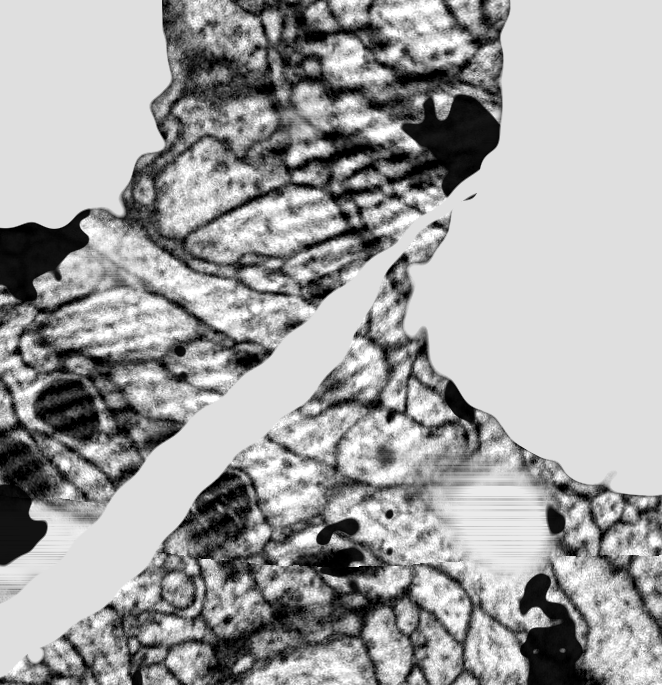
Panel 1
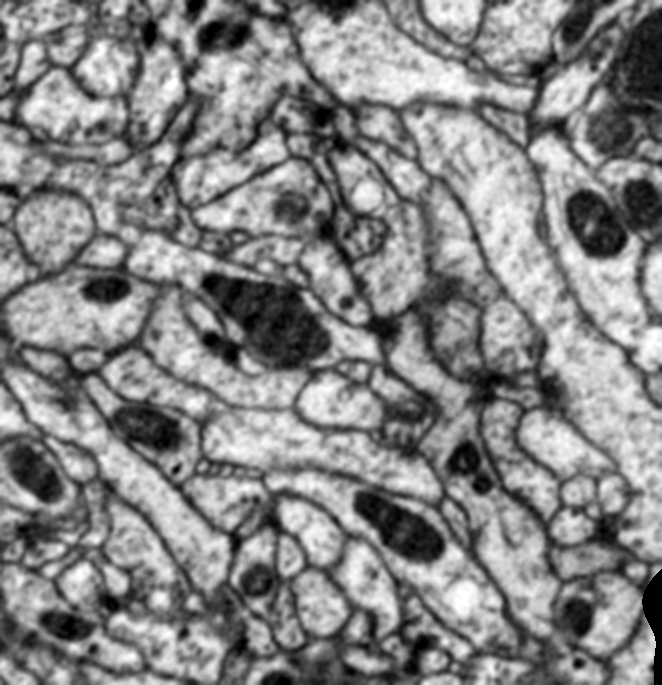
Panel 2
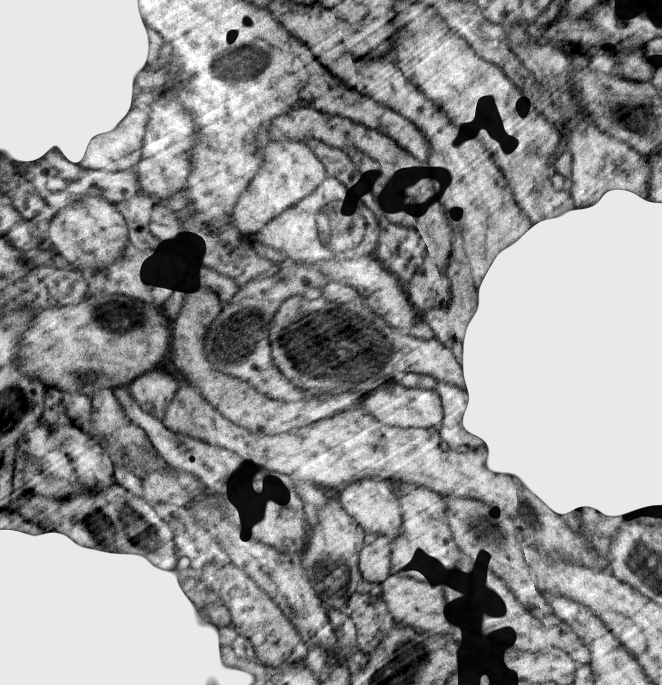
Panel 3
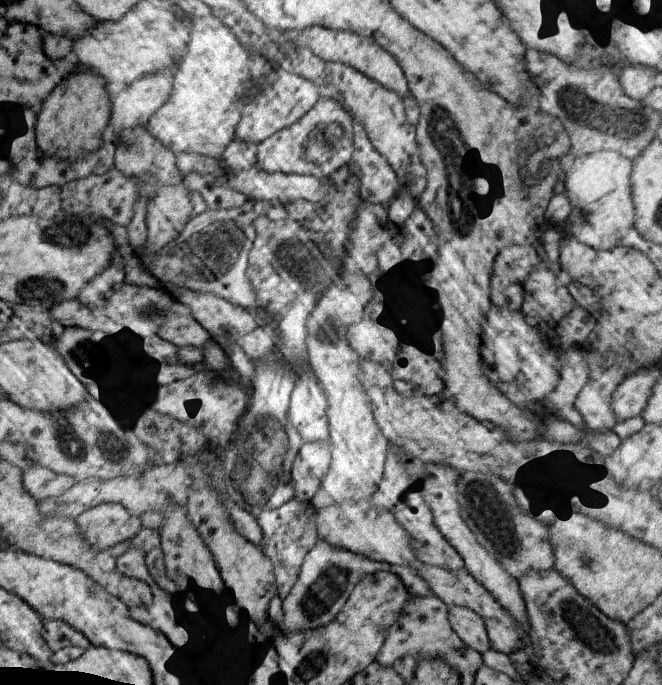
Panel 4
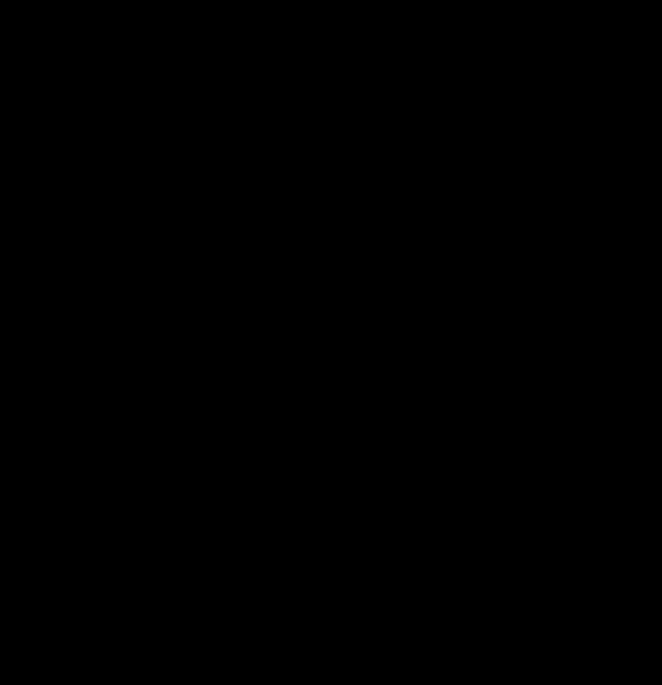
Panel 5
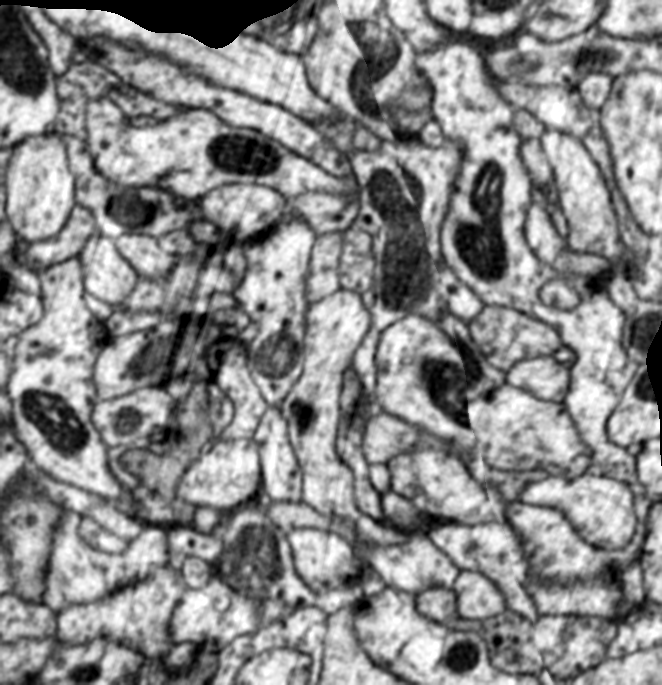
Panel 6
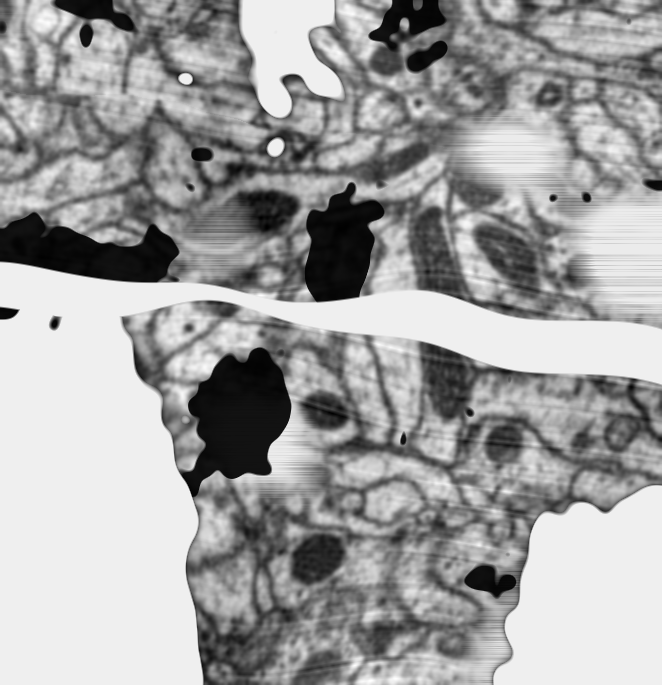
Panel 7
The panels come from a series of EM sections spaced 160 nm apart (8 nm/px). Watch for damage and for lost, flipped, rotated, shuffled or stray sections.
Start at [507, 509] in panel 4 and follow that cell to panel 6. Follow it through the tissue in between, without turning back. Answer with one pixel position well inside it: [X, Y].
[513, 645]

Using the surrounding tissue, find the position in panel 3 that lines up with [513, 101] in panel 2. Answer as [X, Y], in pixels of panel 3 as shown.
[516, 48]

